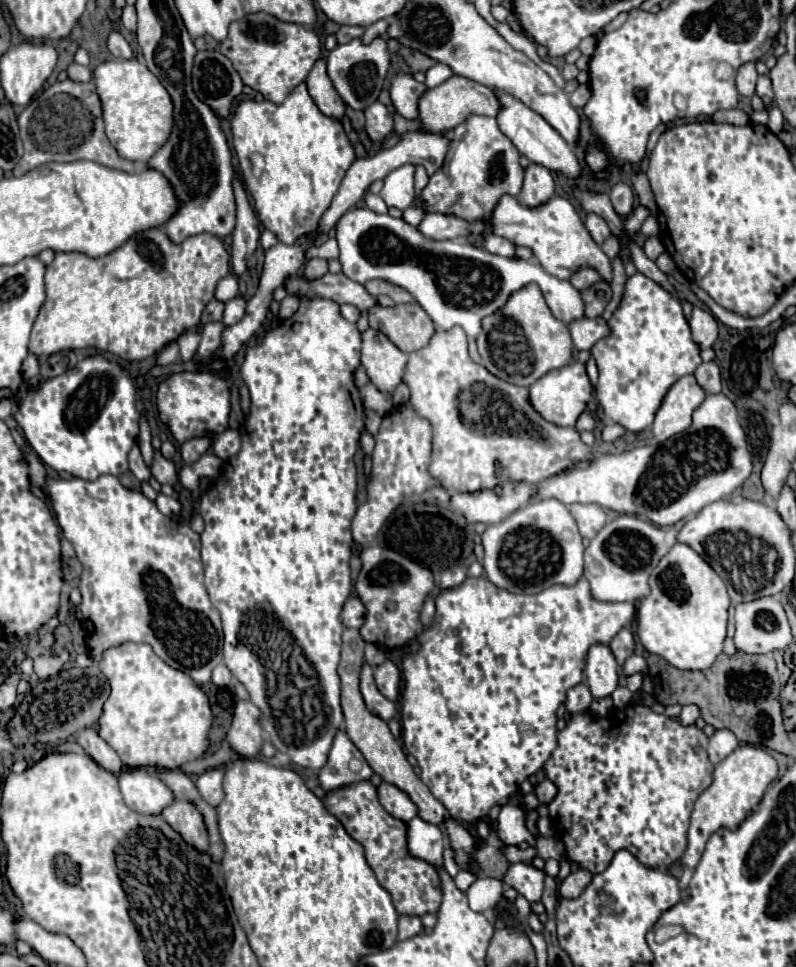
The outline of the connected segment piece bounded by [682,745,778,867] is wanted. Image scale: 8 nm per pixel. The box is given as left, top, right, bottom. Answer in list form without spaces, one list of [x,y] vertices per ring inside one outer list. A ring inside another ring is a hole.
[[[740,745],[720,765],[716,765],[714,783],[694,803],[692,823],[688,829],[688,849],[682,857],[682,865],[684,867],[698,865],[704,845],[714,831],[718,831],[720,827],[728,827],[728,829],[738,827],[750,815],[750,811],[760,803],[766,787],[776,779],[776,775],[778,775],[778,765],[774,757],[764,749],[752,745]]]

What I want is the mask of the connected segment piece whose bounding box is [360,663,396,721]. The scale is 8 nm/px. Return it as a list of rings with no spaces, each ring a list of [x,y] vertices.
[[[364,663],[364,667],[362,667],[360,691],[362,691],[362,697],[364,697],[366,707],[370,709],[370,713],[382,717],[384,721],[390,721],[390,719],[396,715],[394,703],[388,701],[388,699],[376,689],[376,683],[374,683],[374,669],[372,669],[368,663]]]

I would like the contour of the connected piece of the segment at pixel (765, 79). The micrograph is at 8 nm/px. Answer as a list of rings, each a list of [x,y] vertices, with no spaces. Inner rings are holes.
[[[760,75],[758,77],[758,83],[756,83],[756,95],[762,97],[762,101],[766,105],[770,105],[770,101],[774,99],[774,93],[772,93],[772,81],[768,75]]]

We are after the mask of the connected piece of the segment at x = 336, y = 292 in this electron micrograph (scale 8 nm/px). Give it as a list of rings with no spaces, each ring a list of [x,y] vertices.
[[[326,273],[322,279],[306,281],[304,277],[292,277],[286,283],[288,293],[296,293],[298,297],[326,297],[334,299],[336,303],[350,303],[356,305],[360,311],[372,309],[376,305],[376,299],[364,289],[364,285],[350,281],[344,277],[344,273]]]

